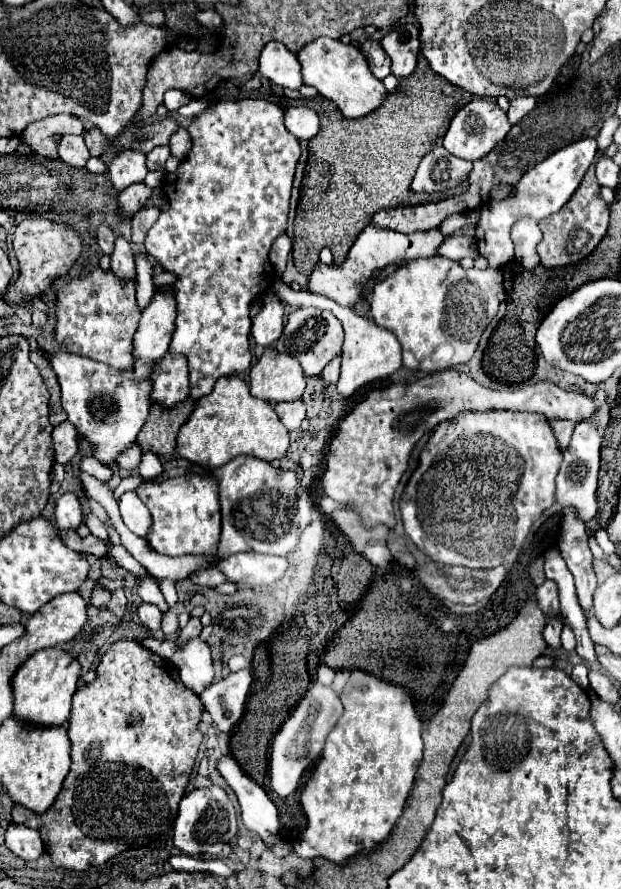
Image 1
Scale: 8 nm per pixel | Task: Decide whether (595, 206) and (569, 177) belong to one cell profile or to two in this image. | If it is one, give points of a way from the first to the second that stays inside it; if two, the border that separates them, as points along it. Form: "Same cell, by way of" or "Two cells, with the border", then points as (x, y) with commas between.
Two cells, with the border (538, 222), (557, 214), (569, 202), (569, 199), (572, 199), (573, 193), (575, 193), (577, 187), (580, 187), (585, 173), (596, 159)

